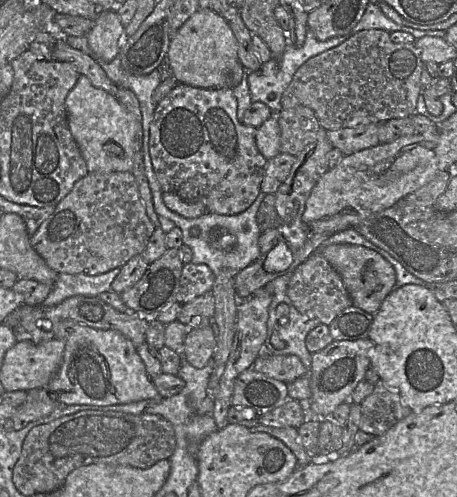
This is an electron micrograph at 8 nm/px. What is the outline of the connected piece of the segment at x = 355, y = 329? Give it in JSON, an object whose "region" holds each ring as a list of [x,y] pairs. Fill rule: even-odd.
{"region":[[[354,305],[344,309],[328,326],[334,341],[367,339],[373,315]]]}

